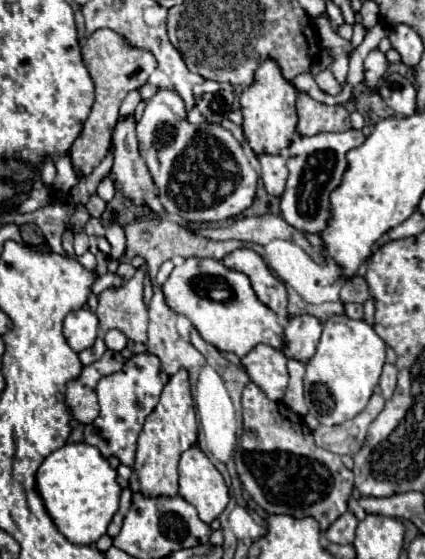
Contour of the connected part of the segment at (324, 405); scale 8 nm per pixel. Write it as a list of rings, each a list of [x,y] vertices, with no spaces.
[[[336,314],[324,322],[324,332],[314,356],[306,364],[304,398],[308,412],[326,426],[342,424],[364,410],[380,382],[386,364],[386,344],[364,320]]]

